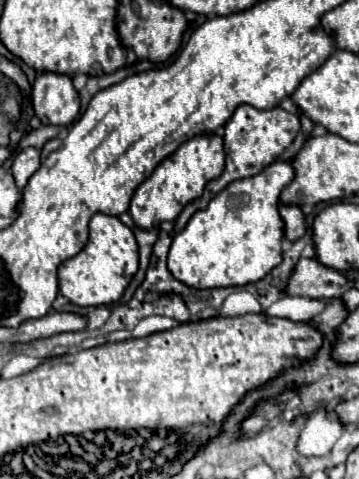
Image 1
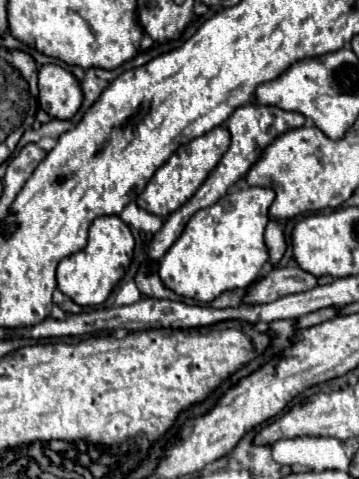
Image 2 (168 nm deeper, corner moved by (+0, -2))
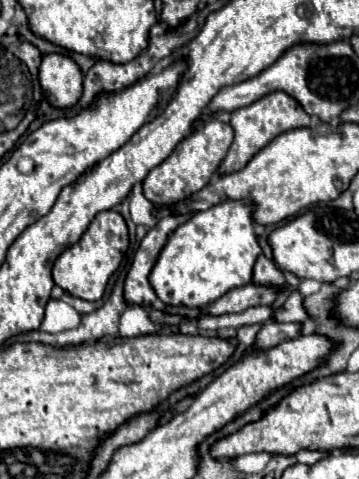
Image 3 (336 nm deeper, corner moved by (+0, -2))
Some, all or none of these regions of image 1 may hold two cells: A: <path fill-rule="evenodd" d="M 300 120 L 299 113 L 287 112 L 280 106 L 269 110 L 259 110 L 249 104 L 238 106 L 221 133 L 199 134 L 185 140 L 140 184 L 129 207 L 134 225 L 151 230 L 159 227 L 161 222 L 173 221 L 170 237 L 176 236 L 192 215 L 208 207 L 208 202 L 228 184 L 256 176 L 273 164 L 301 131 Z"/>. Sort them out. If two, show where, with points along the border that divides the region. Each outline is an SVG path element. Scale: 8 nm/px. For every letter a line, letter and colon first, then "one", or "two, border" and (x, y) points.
A: two, border (221, 133), (225, 153), (223, 170), (203, 188), (198, 197), (192, 199), (172, 220)

